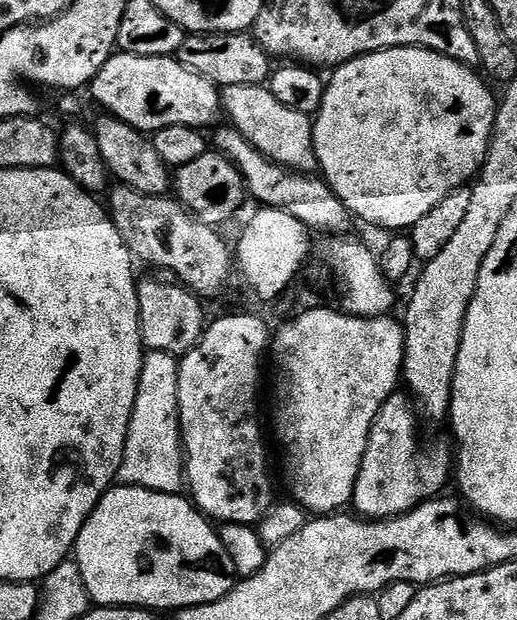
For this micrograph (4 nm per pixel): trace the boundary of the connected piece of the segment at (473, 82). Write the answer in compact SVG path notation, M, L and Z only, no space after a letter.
M387 48L385 52L371 52L365 56L358 56L346 64L339 65L336 72L327 81L324 90L324 101L319 112L314 117L312 126L312 141L316 147L316 163L322 173L322 179L334 190L357 221L365 220L376 228L396 228L392 230L410 230L442 198L446 198L454 190L465 187L469 182L475 181L484 160L488 157L488 147L492 141L492 131L496 125L498 100L492 97L487 88L485 77L479 71L473 70L467 64L454 62L454 58L444 56L440 52L432 52L429 48Z

